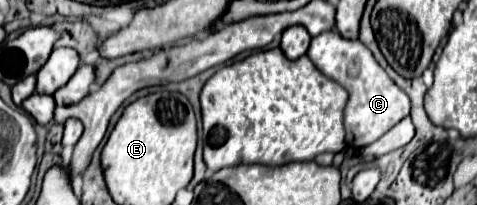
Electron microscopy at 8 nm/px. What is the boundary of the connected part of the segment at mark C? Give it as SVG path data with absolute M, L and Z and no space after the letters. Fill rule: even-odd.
M329 30L311 40L307 56L327 78L337 80L349 92L349 102L345 108L345 130L349 146L367 146L383 136L389 128L393 128L399 120L409 116L409 96L385 74L385 70L373 58L371 50L363 46L361 40L347 40L339 36L337 30Z

